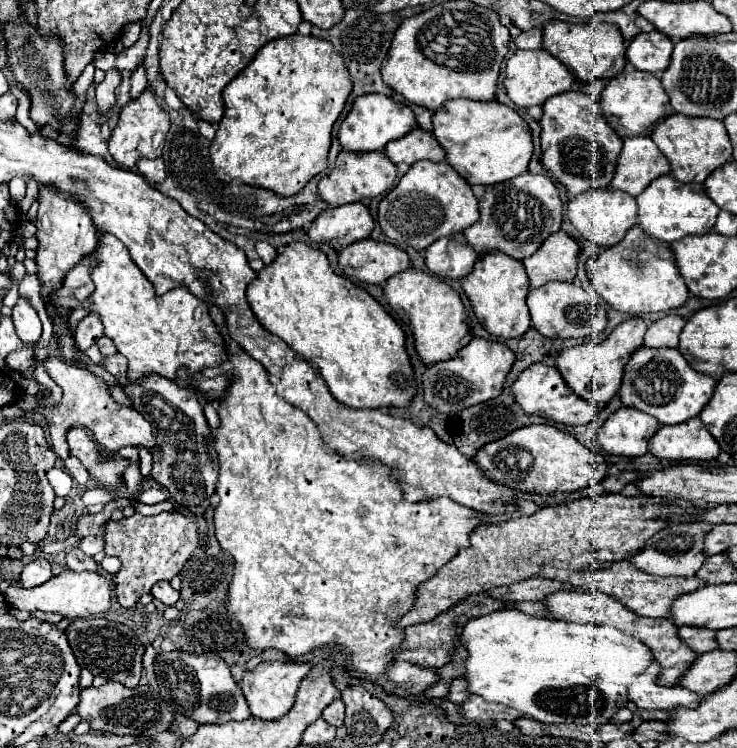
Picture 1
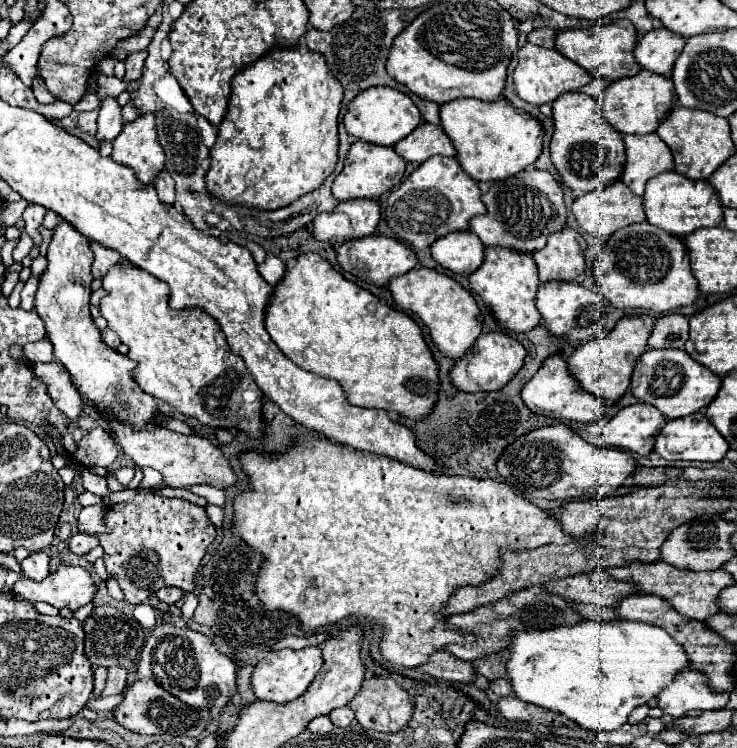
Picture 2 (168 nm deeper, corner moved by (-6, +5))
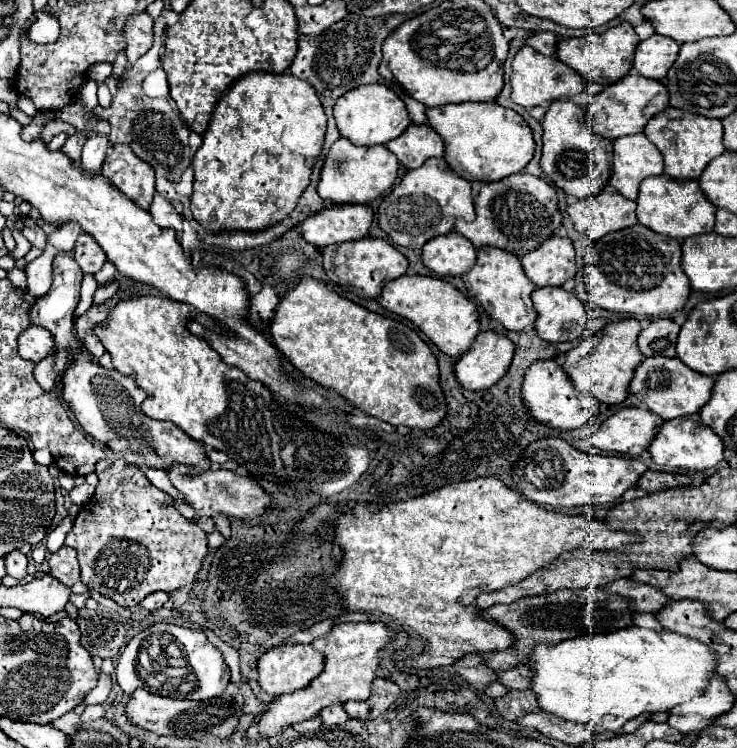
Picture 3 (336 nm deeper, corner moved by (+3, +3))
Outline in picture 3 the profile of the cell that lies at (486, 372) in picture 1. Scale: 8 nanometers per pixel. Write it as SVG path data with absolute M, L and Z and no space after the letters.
M493 331L479 333L469 351L457 361L455 375L461 387L469 391L483 391L495 385L513 361L515 345Z

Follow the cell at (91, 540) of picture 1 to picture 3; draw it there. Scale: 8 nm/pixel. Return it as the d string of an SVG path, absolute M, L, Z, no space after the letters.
M61 547L59 551L49 555L49 573L63 581L67 587L75 585L79 581L79 565L77 555L71 547Z

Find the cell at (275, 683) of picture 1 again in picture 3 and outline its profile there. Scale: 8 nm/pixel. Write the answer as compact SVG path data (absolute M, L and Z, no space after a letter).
M279 645L263 653L257 661L259 671L259 685L269 695L283 695L293 693L297 689L305 689L325 667L325 657L315 651L311 645Z

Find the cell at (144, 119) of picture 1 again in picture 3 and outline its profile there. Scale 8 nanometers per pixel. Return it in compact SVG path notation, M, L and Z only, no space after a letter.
M113 145L109 149L101 173L115 189L149 211L155 195L155 173L147 167L147 163L135 159L127 145Z

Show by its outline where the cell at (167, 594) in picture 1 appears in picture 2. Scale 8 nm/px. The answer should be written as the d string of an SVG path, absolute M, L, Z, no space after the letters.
M162 587L162 589L156 591L156 597L158 597L160 601L168 603L168 605L174 605L176 601L180 601L182 595L184 595L184 591L182 591L182 589L176 589L176 587Z

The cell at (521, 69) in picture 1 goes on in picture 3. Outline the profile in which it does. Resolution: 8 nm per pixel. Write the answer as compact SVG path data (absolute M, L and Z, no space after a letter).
M525 45L519 49L519 53L513 59L511 87L513 87L511 99L525 109L533 109L537 105L547 105L555 99L569 99L581 93L587 87L587 81L579 73L575 73L571 67L561 63L557 57L545 57L533 47Z

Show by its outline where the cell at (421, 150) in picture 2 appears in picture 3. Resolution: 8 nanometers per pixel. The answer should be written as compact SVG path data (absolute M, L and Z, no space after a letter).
M415 125L407 127L403 135L387 143L387 149L395 153L395 157L407 167L417 169L423 165L429 157L443 157L445 145L437 131L433 131L429 125Z

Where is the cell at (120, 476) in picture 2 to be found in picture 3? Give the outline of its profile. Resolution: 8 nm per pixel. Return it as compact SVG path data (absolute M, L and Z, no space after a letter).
M143 467L141 469L145 475L147 475L147 479L157 487L157 489L161 489L161 491L165 491L165 493L169 493L171 497L175 497L175 499L179 499L179 501L183 501L183 503L187 503L187 499L175 489L175 487L171 487L171 481L169 481L169 477L167 477L167 473L165 471L157 471L157 469L149 469L149 467Z

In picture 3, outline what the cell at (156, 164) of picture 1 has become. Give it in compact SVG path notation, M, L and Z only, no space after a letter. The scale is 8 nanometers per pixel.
M155 195L151 203L151 215L159 223L159 227L173 229L177 233L177 239L181 239L181 229L183 229L183 215L173 209L173 205L163 199L161 195Z

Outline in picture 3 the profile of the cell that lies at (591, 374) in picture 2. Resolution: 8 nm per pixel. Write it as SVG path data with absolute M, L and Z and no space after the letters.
M623 319L615 323L607 323L601 331L593 333L579 347L567 353L563 363L565 373L571 377L579 391L589 391L597 401L607 405L619 405L629 395L629 383L633 379L635 369L643 363L645 355L637 347L637 335L641 325L637 319Z

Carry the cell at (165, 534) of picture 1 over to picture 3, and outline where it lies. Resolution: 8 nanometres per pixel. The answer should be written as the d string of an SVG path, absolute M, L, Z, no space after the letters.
M101 459L95 467L99 485L95 495L79 507L79 513L73 521L73 527L65 539L67 547L77 551L81 567L81 583L91 591L101 593L103 597L113 599L117 605L135 607L141 599L155 591L175 591L189 585L199 573L203 559L207 557L207 535L203 529L187 521L173 505L173 497L159 491L141 471L127 471L127 465L121 459Z

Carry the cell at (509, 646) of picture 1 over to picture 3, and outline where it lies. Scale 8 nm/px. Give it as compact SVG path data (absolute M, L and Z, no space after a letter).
M633 625L607 635L581 635L557 645L537 645L529 669L535 673L531 689L537 693L539 707L543 711L567 721L593 723L609 731L617 731L641 713L665 713L675 705L701 697L709 679L717 675L717 661L717 653L697 639L673 631L653 631Z

